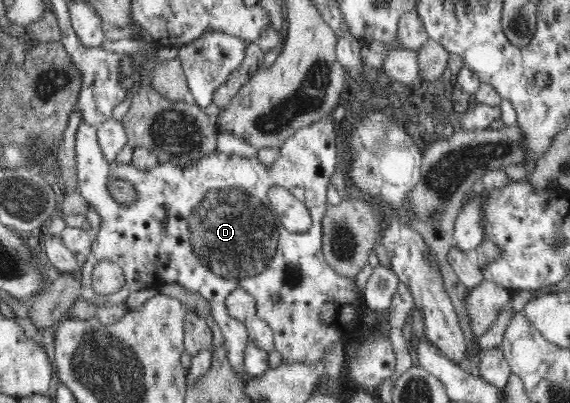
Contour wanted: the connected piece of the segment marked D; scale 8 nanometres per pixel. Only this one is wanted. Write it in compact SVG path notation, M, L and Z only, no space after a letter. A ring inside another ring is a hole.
M322 118L321 120L315 121L312 125L308 127L303 127L293 133L284 142L284 145L278 149L279 155L277 159L270 165L266 166L258 160L258 158L243 158L242 156L233 156L226 154L224 152L211 152L210 155L204 156L202 159L195 161L192 165L186 165L186 167L180 167L177 163L162 164L159 163L156 167L148 170L136 169L132 166L132 175L130 175L130 167L128 167L128 173L124 173L124 177L119 177L119 173L112 171L114 163L108 163L108 159L104 157L102 150L100 150L100 144L98 144L98 134L97 128L91 126L90 124L81 123L75 135L75 156L77 157L77 177L78 177L78 191L81 196L98 211L100 215L100 231L98 235L94 235L96 239L92 241L91 251L85 257L83 272L81 273L82 287L80 296L85 300L96 299L96 301L112 301L112 303L119 304L125 300L129 301L131 294L141 291L141 290L159 290L164 284L175 283L184 287L189 293L198 293L201 297L204 297L211 306L213 310L213 317L218 327L221 329L223 335L223 342L225 348L228 351L229 365L232 366L233 372L241 373L245 371L244 357L246 349L246 341L248 340L247 329L244 323L239 319L232 317L228 313L228 308L226 306L226 301L232 292L236 289L241 288L244 292L247 292L256 303L256 314L260 316L273 331L274 343L273 347L275 351L282 354L283 363L306 363L310 367L312 365L323 364L321 358L323 352L332 348L337 343L348 343L351 338L358 333L358 325L360 325L360 315L364 311L362 306L362 298L364 297L364 290L359 291L355 285L355 279L341 277L341 275L336 272L332 267L328 266L326 259L324 258L322 252L322 229L321 222L324 219L325 209L327 208L326 200L326 189L328 189L328 184L330 183L330 177L333 173L337 171L337 165L339 163L339 152L338 152L338 137L336 137L336 124L334 120L327 118ZM116 175L118 178L124 178L124 180L130 180L136 188L136 201L130 205L122 205L118 203L108 191L107 179L110 176ZM272 187L283 187L292 193L296 199L300 200L308 208L311 216L312 226L306 232L288 232L288 229L284 228L284 225L280 222L278 215L274 214L273 208L271 207L271 201L268 199L268 193ZM107 260L116 263L125 275L125 285L116 294L111 295L96 295L92 286L92 273L94 263Z

